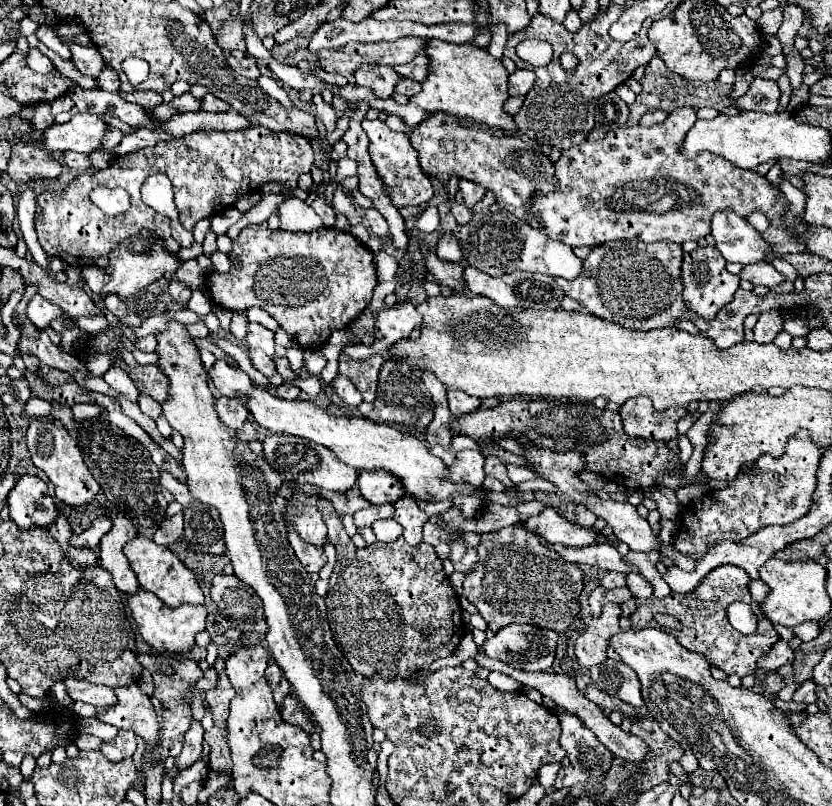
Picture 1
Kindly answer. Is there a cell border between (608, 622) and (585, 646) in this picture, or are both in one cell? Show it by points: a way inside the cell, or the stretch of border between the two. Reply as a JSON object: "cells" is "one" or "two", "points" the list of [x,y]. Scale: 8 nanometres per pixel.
{"cells":"one","points":[[588,643]]}

